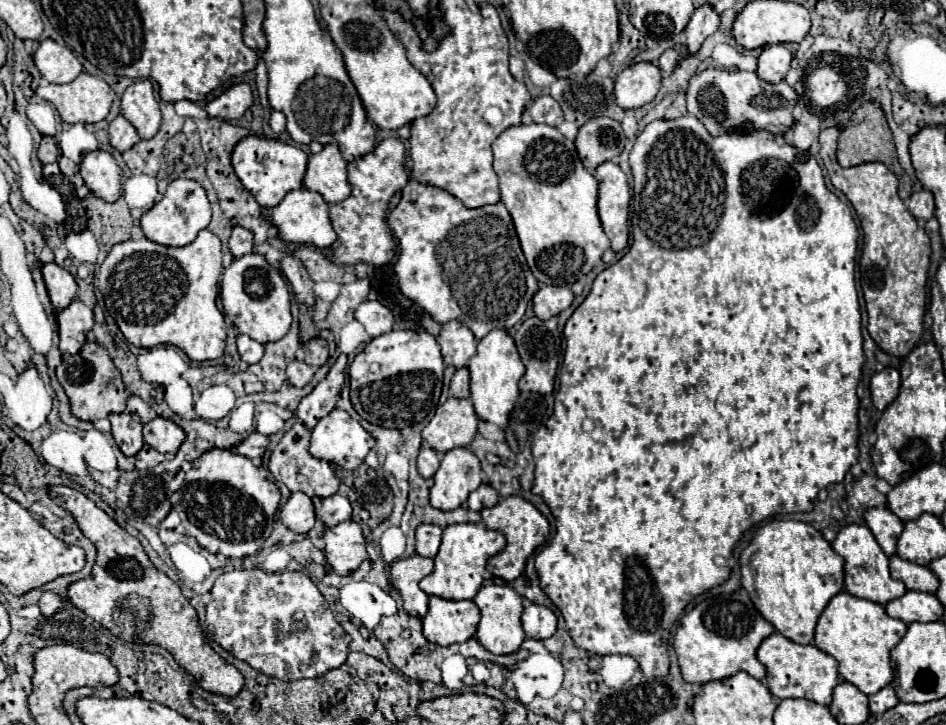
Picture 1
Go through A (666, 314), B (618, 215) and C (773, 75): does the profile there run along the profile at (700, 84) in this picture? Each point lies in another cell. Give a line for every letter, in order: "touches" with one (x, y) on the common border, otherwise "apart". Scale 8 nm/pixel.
A: touches (731, 128)
B: apart
C: touches (766, 81)

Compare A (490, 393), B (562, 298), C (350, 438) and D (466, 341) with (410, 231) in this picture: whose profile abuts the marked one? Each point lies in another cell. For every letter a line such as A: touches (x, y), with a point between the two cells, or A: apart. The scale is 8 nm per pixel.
A: touches (491, 330)
B: touches (535, 292)
C: apart
D: touches (465, 325)

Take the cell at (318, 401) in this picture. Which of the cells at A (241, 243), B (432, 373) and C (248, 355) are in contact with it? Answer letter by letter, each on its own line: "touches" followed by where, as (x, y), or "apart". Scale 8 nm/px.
A: apart
B: touches (346, 372)
C: apart

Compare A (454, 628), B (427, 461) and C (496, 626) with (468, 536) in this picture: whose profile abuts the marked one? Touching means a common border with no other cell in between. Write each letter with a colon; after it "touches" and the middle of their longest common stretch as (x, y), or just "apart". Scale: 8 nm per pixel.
A: touches (449, 599)
B: apart
C: touches (477, 592)

